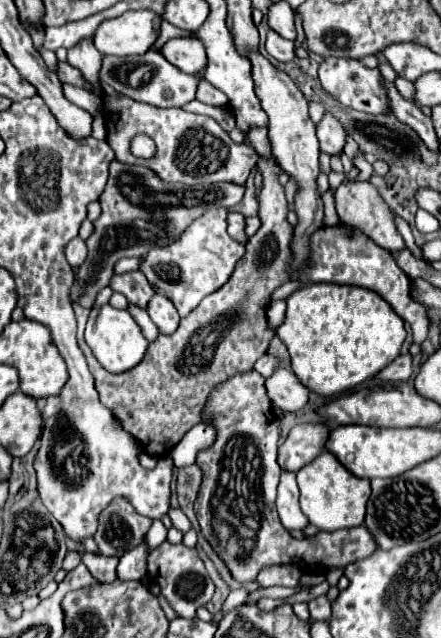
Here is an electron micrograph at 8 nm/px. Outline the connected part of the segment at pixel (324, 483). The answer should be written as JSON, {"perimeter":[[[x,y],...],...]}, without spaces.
{"perimeter":[[[323,451],[317,459],[297,471],[297,483],[301,489],[299,505],[311,525],[321,531],[337,531],[347,527],[359,527],[365,519],[365,507],[371,495],[371,485],[367,479],[355,477],[347,471],[337,457]]]}

